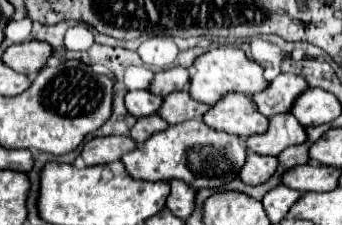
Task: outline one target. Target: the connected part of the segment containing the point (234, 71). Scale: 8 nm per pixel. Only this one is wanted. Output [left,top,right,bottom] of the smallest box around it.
[190,48,268,104]

